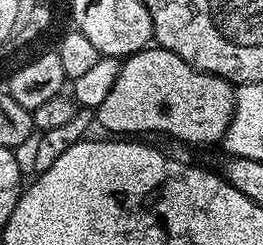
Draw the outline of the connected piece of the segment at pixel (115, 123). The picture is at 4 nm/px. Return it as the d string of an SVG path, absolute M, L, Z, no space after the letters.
M150 45L123 60L113 90L94 111L94 117L99 125L112 132L109 133L112 135L162 133L192 145L208 145L223 140L235 105L235 88L224 77L204 73L186 63L176 52Z

